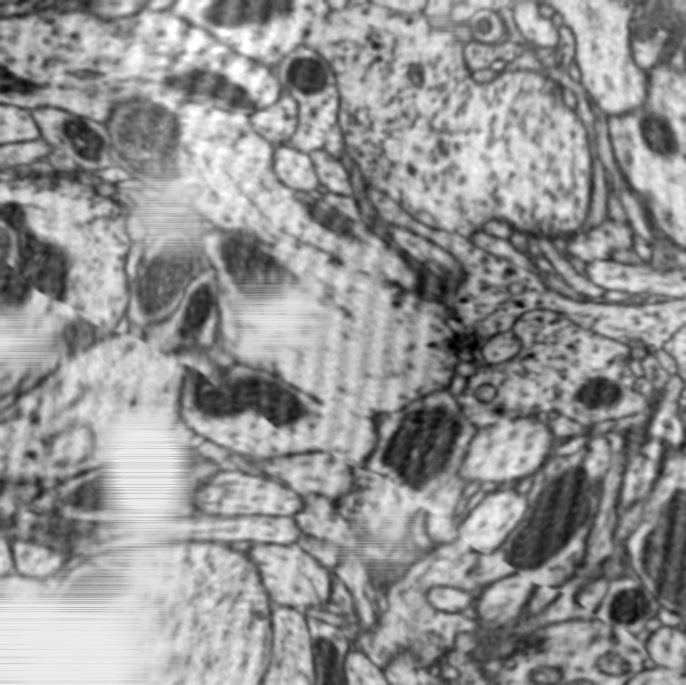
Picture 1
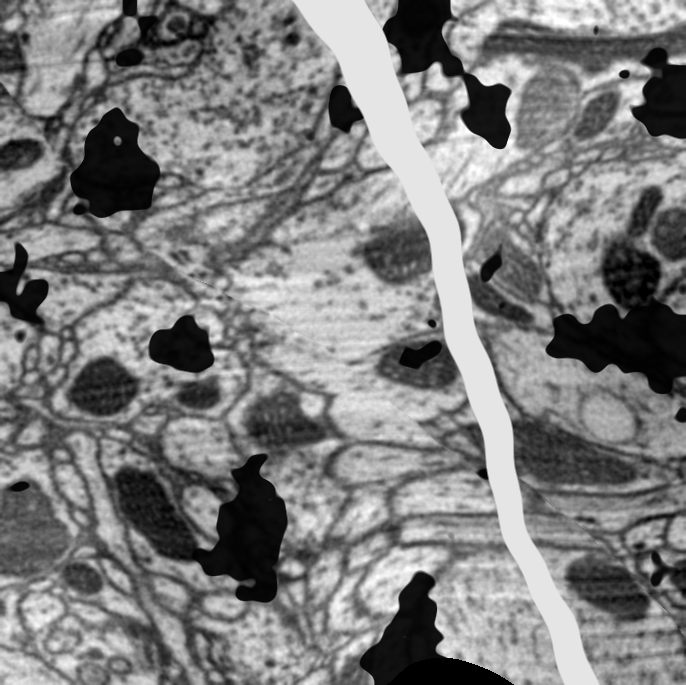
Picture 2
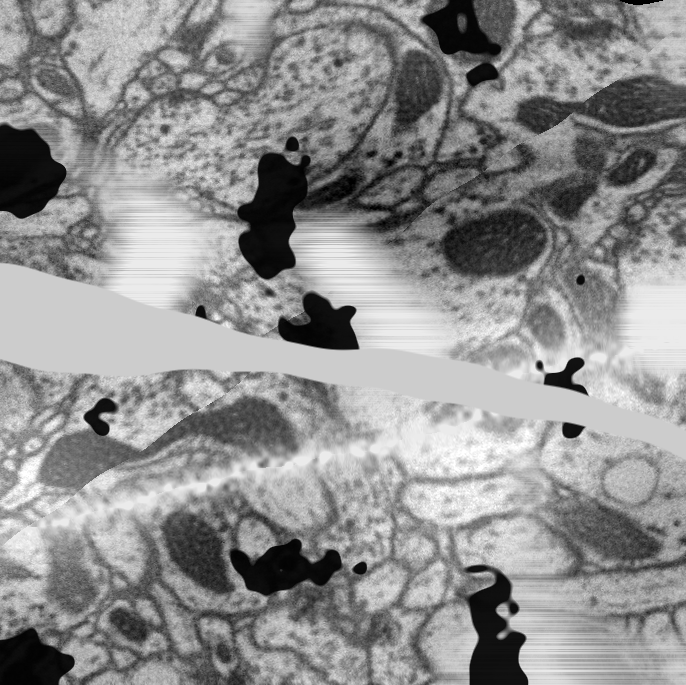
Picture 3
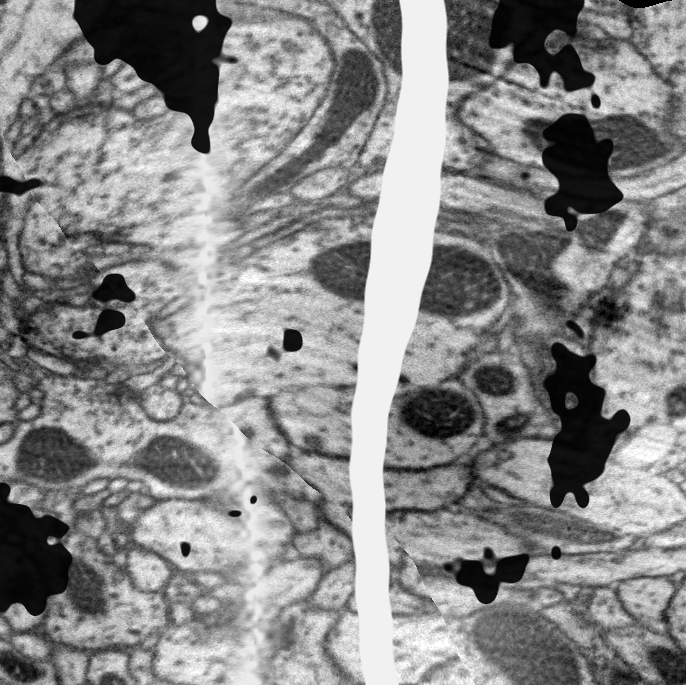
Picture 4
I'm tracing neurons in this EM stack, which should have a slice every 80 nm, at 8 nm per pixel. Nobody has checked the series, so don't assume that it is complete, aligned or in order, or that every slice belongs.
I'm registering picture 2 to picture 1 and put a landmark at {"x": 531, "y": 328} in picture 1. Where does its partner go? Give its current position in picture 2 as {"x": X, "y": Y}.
{"x": 170, "y": 303}

